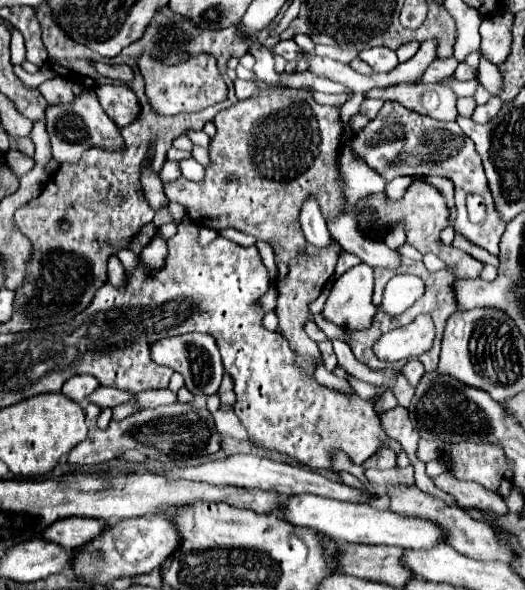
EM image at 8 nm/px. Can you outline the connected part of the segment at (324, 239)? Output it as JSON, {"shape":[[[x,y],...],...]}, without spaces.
{"shape":[[[307,197],[307,201],[303,203],[299,213],[299,223],[308,243],[316,247],[328,246],[332,243],[333,238],[327,231],[325,219],[321,215],[321,209],[315,197]]]}

